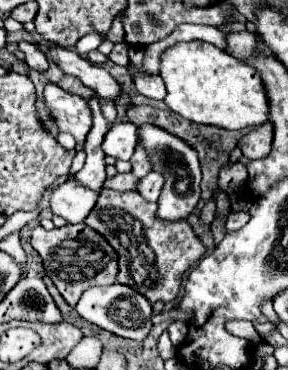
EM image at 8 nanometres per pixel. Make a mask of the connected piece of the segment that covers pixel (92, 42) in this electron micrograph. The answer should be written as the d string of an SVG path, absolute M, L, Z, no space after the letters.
M90 34L90 36L84 36L84 38L78 40L76 50L78 50L80 56L86 56L90 50L96 50L96 48L102 44L102 40L104 40L102 34Z

